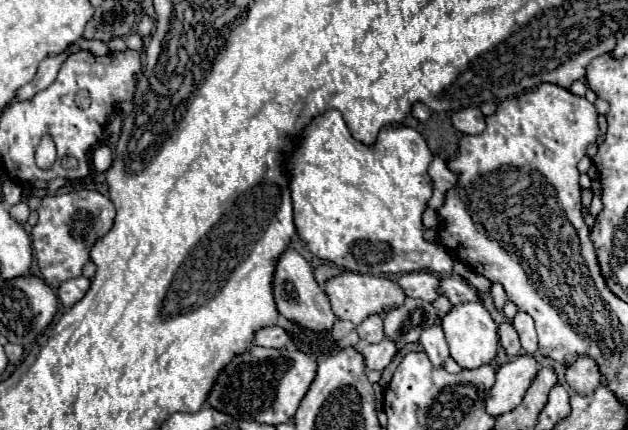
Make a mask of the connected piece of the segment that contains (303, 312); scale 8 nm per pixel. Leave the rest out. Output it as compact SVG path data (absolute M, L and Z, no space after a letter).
M287 247L277 263L275 263L275 273L273 273L273 297L275 297L275 305L277 305L277 311L291 319L291 321L297 321L299 325L311 329L311 331L325 331L325 329L331 329L333 323L337 321L335 313L331 311L331 305L329 305L329 299L327 295L323 293L323 289L317 285L315 277L313 277L313 269L309 267L309 263L293 249L293 247Z

